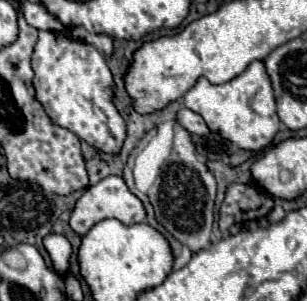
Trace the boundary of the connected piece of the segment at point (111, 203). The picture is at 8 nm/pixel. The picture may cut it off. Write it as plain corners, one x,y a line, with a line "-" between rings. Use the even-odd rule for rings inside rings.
105,177
97,185
91,185
83,193
83,197
77,201
73,215
71,215
71,227
73,227
75,233
85,235
95,223
99,223
103,219
119,219
125,225
133,225
133,223
145,221
145,217
147,217
147,213
145,213
141,199
127,189
123,177

